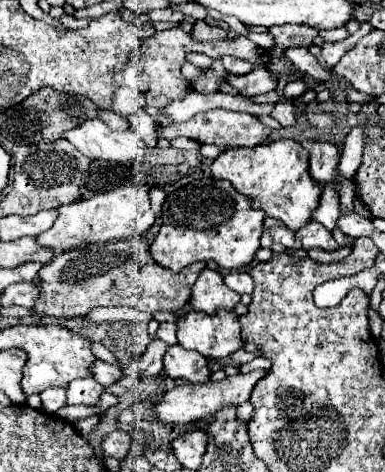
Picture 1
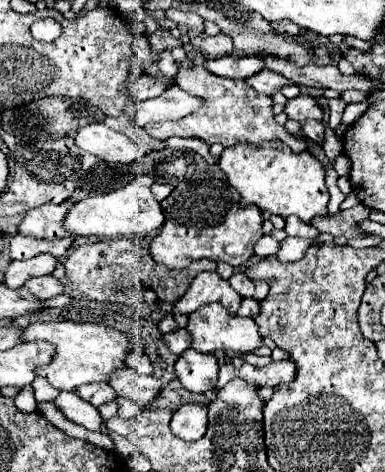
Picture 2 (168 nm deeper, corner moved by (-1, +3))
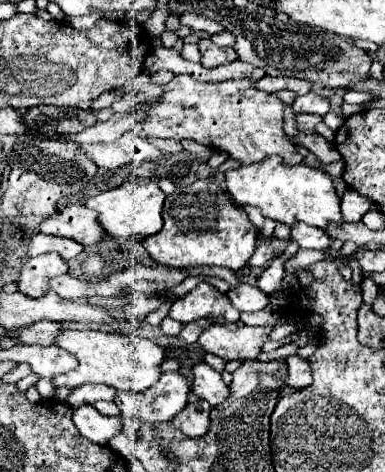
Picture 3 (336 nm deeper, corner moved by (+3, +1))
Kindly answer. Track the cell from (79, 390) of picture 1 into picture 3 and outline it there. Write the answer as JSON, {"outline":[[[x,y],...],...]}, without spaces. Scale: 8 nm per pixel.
{"outline":[[[83,384],[69,394],[67,402],[73,406],[83,406],[83,404],[93,404],[97,400],[113,400],[115,394],[117,390],[105,384]]]}

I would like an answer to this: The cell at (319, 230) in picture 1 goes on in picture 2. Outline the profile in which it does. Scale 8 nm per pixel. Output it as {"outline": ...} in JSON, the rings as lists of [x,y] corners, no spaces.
{"outline":[[[357,204],[355,208],[351,210],[345,210],[345,212],[339,212],[337,216],[333,216],[331,220],[329,218],[315,218],[311,224],[315,228],[319,228],[321,232],[331,232],[333,236],[347,236],[347,238],[359,238],[363,232],[359,230],[359,222],[369,218],[369,208],[365,208],[363,204]]]}

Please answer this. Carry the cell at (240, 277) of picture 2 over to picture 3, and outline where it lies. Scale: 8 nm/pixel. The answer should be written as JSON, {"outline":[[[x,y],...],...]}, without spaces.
{"outline":[[[241,284],[239,288],[229,290],[227,296],[239,312],[255,312],[269,304],[269,296],[251,284]]]}

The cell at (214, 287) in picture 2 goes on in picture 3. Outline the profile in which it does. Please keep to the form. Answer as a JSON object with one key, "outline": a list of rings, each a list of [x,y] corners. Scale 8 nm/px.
{"outline":[[[201,282],[195,290],[173,302],[169,316],[181,324],[189,324],[207,316],[221,316],[227,322],[239,320],[239,312],[231,306],[231,300],[207,282]]]}

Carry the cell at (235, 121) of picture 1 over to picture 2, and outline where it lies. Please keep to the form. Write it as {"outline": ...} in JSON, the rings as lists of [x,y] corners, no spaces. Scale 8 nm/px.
{"outline":[[[199,60],[193,64],[193,68],[179,68],[177,72],[177,86],[181,86],[185,92],[193,96],[205,98],[205,104],[193,112],[191,116],[177,120],[177,122],[165,122],[165,124],[147,124],[145,130],[155,140],[165,140],[171,136],[193,136],[201,138],[207,144],[223,144],[223,146],[235,146],[235,144],[263,144],[269,140],[283,140],[287,146],[291,146],[293,152],[303,152],[305,142],[293,138],[283,126],[279,126],[271,112],[271,98],[265,94],[257,94],[253,88],[245,84],[245,80],[229,80],[221,76],[213,76],[205,70],[205,62]]]}

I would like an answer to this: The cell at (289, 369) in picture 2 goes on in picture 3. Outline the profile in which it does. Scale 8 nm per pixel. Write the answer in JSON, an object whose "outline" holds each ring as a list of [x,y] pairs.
{"outline":[[[289,356],[287,358],[287,378],[285,382],[293,388],[307,388],[311,384],[311,368],[309,368],[309,360],[301,358],[301,356]]]}

